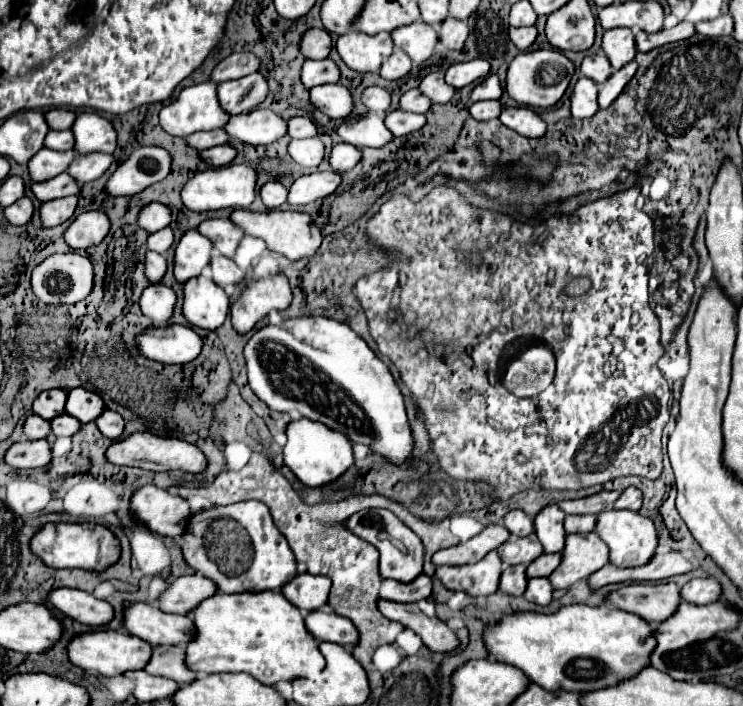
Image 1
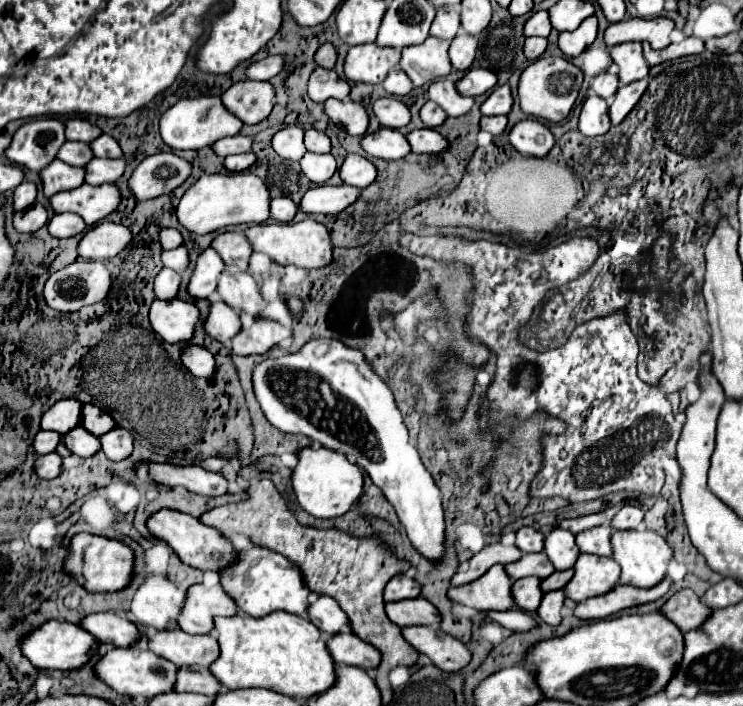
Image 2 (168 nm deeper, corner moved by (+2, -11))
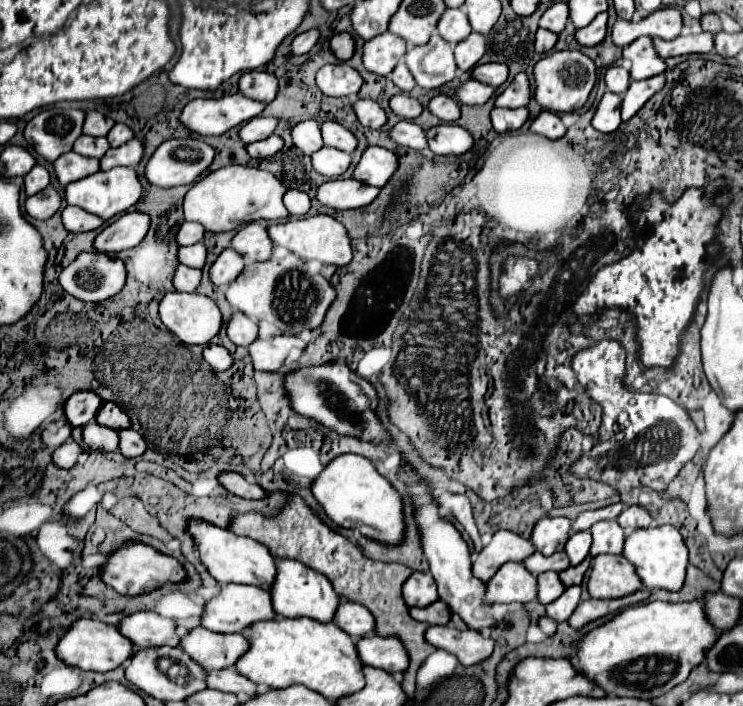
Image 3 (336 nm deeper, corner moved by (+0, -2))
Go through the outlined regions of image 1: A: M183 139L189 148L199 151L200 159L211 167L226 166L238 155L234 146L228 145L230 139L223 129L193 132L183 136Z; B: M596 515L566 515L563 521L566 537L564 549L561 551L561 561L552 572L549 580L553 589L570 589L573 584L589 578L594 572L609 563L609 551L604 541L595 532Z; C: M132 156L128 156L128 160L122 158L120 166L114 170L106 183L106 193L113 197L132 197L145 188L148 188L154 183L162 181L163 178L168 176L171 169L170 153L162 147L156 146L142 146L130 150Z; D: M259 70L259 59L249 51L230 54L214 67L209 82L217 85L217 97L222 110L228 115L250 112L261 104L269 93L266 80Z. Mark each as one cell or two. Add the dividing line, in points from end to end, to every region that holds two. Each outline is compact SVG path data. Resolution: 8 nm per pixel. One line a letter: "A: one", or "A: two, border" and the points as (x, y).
A: two, border (227, 144), (222, 143), (199, 151)
B: two, border (594, 531), (580, 532), (567, 533)
C: one
D: two, border (256, 71), (236, 79), (221, 81), (217, 85)

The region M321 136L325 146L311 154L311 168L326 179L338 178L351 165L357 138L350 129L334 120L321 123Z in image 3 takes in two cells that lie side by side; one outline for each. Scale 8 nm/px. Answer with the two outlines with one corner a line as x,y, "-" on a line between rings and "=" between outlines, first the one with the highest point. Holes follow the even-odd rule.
334,120
321,123
321,136
326,146
343,150
351,155
358,144
352,131
=
326,145
313,152
310,157
311,168
326,179
340,177
348,170
352,160
350,153

